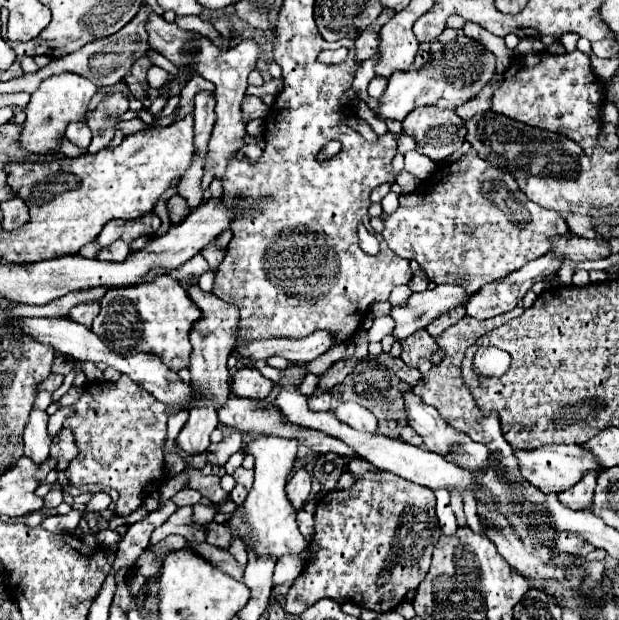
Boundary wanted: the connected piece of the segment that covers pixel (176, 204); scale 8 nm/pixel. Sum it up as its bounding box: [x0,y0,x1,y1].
[168,195,188,223]

